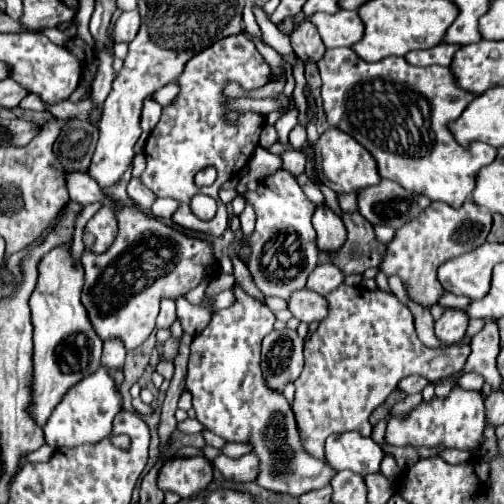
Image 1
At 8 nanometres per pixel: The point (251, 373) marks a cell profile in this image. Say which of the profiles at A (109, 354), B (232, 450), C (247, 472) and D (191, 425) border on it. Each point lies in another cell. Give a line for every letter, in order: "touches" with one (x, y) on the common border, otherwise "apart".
A: apart
B: touches (241, 442)
C: touches (257, 464)
D: touches (200, 422)

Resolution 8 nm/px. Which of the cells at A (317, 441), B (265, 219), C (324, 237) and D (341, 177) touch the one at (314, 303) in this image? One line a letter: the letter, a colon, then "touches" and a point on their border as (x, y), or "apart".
A: touches (327, 310)
B: touches (295, 291)
C: apart
D: apart

